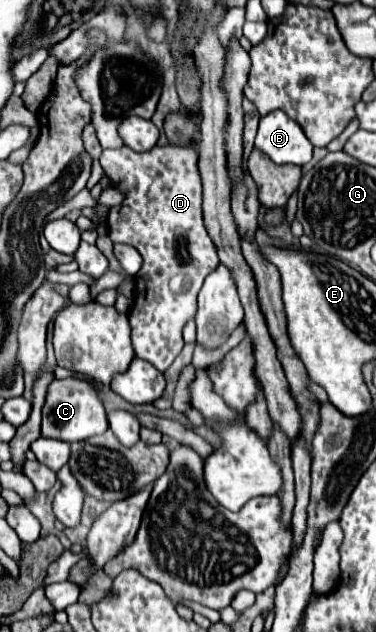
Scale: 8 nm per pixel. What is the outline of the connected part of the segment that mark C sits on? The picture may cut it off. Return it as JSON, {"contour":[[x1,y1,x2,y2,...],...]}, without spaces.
{"contour":[[77,378,51,382,47,400,43,406,43,422,41,422,41,434,45,438,55,438,63,442,81,442,83,438,105,434,107,428,109,428,109,422,107,422,103,402,99,400,95,388,89,382,83,382]]}

